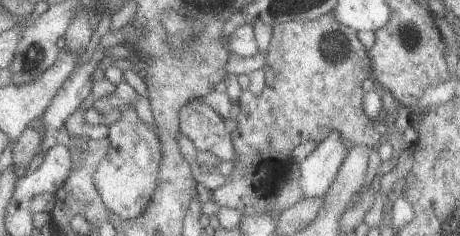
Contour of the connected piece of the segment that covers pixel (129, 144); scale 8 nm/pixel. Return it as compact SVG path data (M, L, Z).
M134 107L120 109L119 119L109 123L108 147L92 175L92 184L103 205L122 220L137 217L147 205L155 189L155 179L160 163L160 147L147 123L139 121Z

